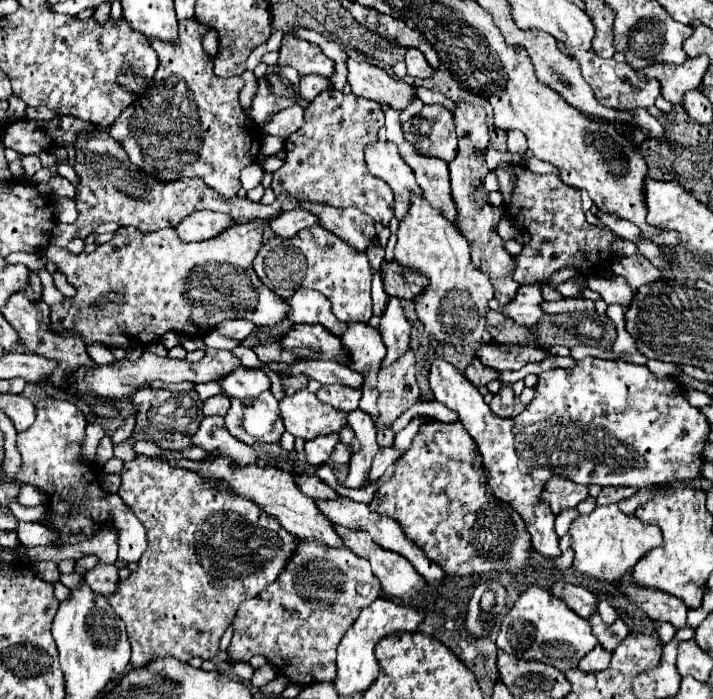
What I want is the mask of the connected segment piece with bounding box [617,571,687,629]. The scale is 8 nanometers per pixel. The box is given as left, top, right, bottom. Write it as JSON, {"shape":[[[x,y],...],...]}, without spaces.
{"shape":[[[629,571],[617,585],[617,591],[637,603],[653,621],[669,621],[675,629],[683,629],[687,625],[687,607],[683,601],[657,589],[643,589],[633,585]]]}

